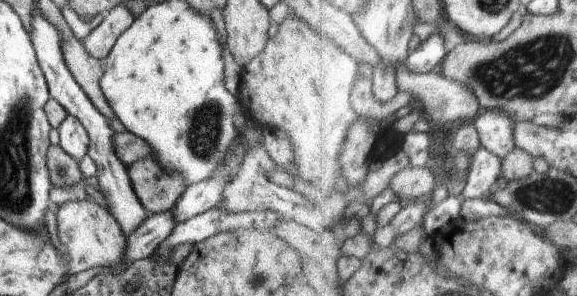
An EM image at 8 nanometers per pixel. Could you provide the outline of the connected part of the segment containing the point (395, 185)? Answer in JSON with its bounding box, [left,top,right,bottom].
[389,166,437,198]

